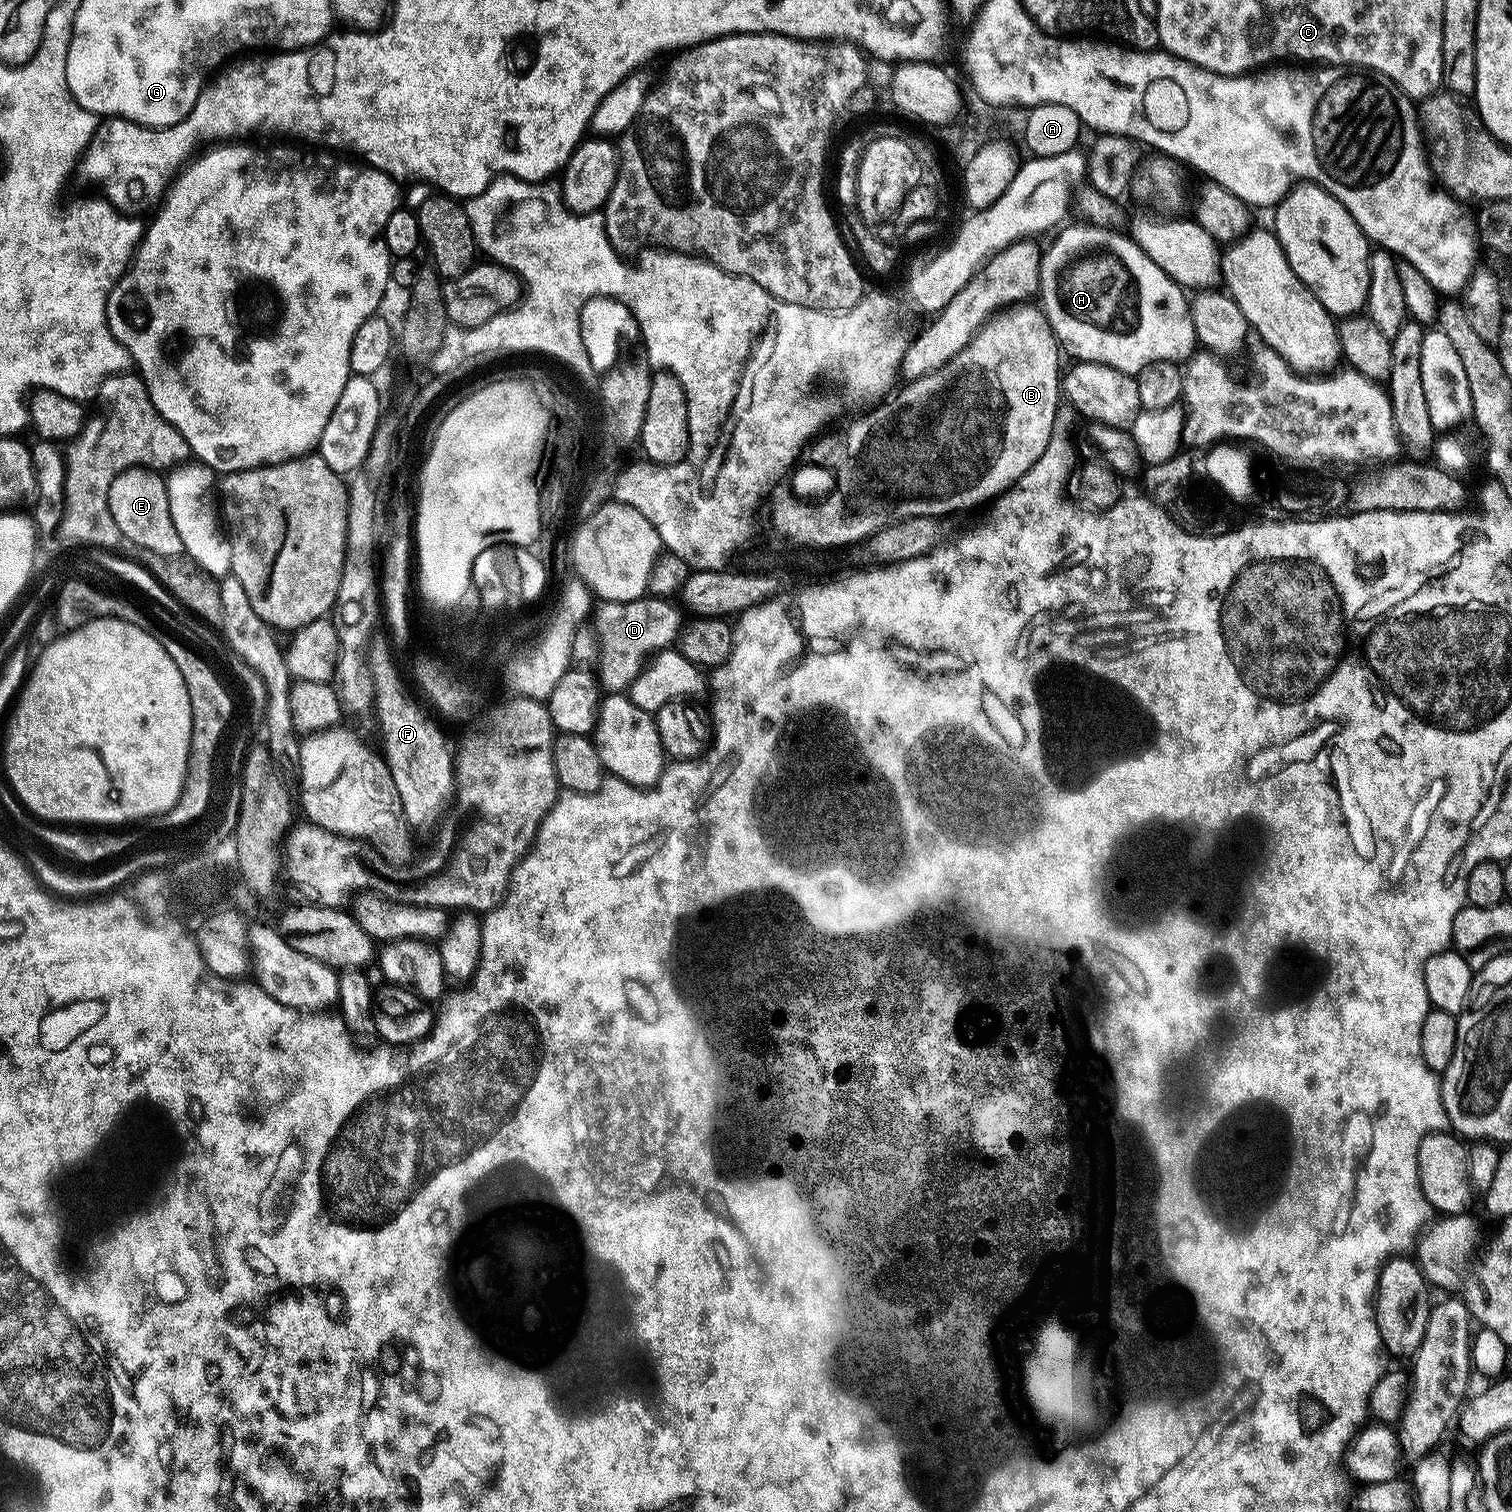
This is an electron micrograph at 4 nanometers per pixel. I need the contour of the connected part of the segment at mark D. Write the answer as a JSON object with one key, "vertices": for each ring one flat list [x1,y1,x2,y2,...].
{"vertices":[[641,598,630,602,610,600,595,609,596,632,600,635,598,680,605,693,623,693,657,653,671,649,679,641,681,609,671,603,673,601,668,598]]}

